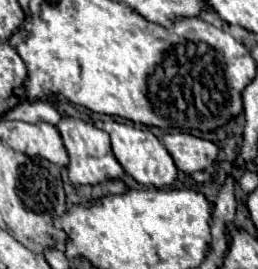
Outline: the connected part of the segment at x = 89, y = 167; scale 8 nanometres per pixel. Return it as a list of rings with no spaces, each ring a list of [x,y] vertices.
[[[64,115],[56,127],[64,139],[64,147],[66,147],[68,157],[70,157],[68,177],[74,185],[96,185],[96,183],[102,183],[106,179],[124,175],[124,169],[120,167],[118,159],[112,153],[110,135],[106,131],[94,127],[92,123],[86,123],[82,119],[68,117],[68,115]]]

